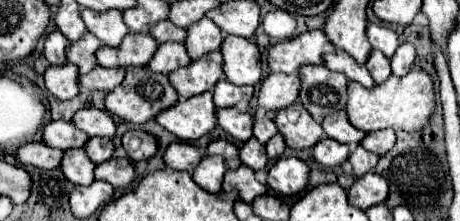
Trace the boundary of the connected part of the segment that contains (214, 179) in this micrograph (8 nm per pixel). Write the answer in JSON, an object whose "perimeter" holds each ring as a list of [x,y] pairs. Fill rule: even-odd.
{"perimeter":[[[207,156],[197,164],[197,168],[193,172],[193,180],[207,192],[219,192],[225,170],[227,168],[225,168],[225,162],[221,156]]]}

